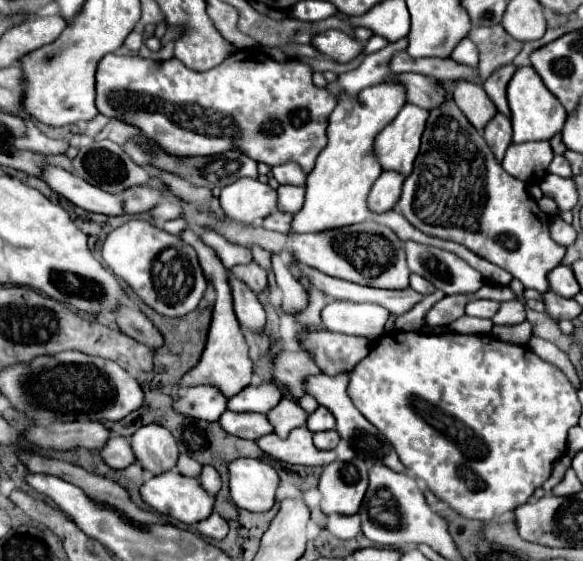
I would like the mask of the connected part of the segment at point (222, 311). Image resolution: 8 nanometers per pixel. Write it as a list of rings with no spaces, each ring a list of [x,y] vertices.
[[[184,230],[180,234],[182,240],[186,240],[186,244],[190,244],[196,252],[198,252],[198,260],[200,266],[204,270],[206,280],[216,288],[216,306],[212,312],[212,324],[210,324],[210,332],[208,332],[208,342],[206,348],[202,352],[202,358],[198,360],[198,364],[180,380],[182,386],[200,386],[200,384],[214,384],[216,388],[222,390],[224,396],[236,396],[242,388],[246,388],[250,384],[250,376],[252,376],[252,362],[248,358],[248,344],[246,338],[240,330],[240,324],[234,316],[234,306],[232,306],[232,288],[230,288],[230,270],[226,270],[226,266],[222,264],[222,260],[218,260],[218,254],[202,244],[202,238],[192,232],[192,230]]]

